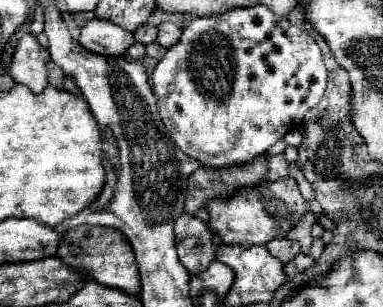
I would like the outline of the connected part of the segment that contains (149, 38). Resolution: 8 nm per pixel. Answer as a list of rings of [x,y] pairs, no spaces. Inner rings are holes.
[[[142,26],[134,32],[134,38],[140,42],[140,44],[152,44],[156,42],[156,36],[158,36],[158,28],[156,26]],[[138,34],[142,34],[142,38],[138,38]]]

